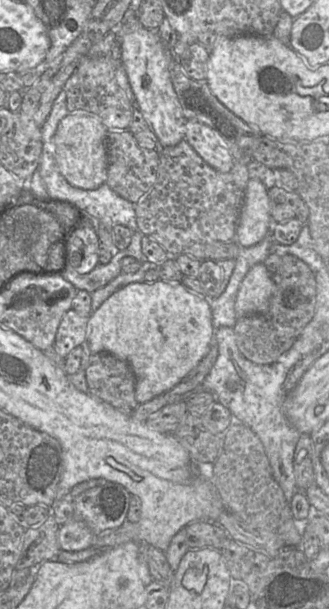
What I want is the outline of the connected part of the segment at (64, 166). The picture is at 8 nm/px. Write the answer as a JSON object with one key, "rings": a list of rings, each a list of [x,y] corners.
{"rings":[[[71,112],[58,124],[53,137],[55,159],[61,175],[77,188],[94,190],[106,182],[106,132],[98,116],[89,112]]]}

